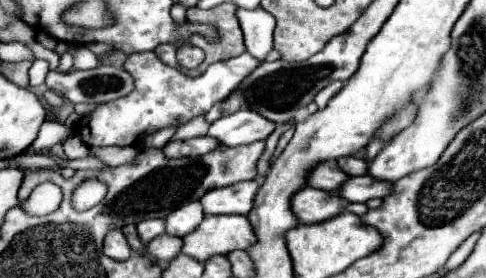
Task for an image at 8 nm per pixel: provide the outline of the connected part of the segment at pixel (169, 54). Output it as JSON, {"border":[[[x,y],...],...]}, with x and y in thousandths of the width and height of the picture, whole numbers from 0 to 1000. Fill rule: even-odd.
{"border":[[[333,158],[333,165],[325,165],[317,187],[321,187],[321,201],[337,223],[337,230],[346,230],[346,237],[370,237],[366,230],[366,209],[362,209],[362,158]]]}

